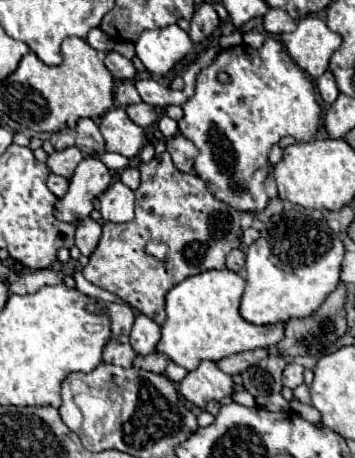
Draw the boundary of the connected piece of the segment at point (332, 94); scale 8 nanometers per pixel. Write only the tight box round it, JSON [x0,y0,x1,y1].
[317,71,339,103]

